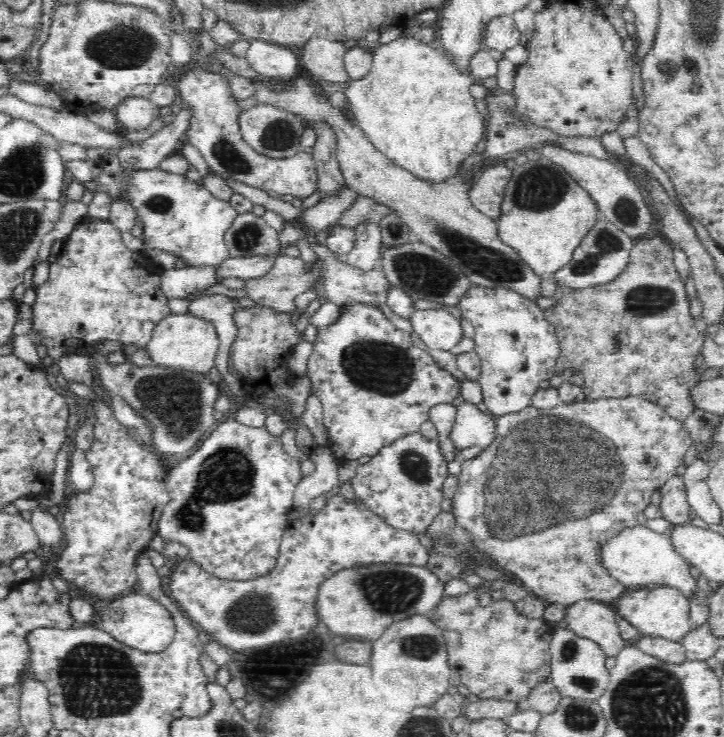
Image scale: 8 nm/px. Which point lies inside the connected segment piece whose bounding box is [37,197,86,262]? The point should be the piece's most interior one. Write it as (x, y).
(74, 209)

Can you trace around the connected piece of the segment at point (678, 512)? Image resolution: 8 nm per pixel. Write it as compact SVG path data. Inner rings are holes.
M676 473L668 478L658 490L660 492L660 512L671 525L689 523L692 511L687 502L685 485L682 476Z

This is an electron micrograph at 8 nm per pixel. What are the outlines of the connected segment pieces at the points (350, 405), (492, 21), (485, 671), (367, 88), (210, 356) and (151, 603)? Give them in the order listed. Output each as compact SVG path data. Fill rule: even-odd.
M365 304L342 307L340 318L334 324L317 327L316 339L312 343L312 352L310 352L308 360L306 360L305 377L309 381L310 391L316 395L318 402L322 404L322 424L326 428L326 436L328 436L327 446L335 452L336 457L340 461L356 460L361 456L371 457L381 446L386 446L397 436L407 432L418 431L424 419L429 418L429 408L433 404L451 403L460 394L462 388L462 382L440 368L438 363L424 349L422 350L414 346L409 333L396 329L384 316L383 312Z
M496 15L489 18L482 35L482 46L487 50L494 49L504 52L522 41L512 15Z
M474 588L469 594L458 598L444 597L430 618L442 629L448 651L449 668L458 671L460 682L478 697L498 697L524 702L533 684L538 684L544 675L548 675L550 653L548 652L551 626L543 619L530 619L518 614L512 603L500 596L491 598L487 589Z
M408 26L400 28L400 36L396 40L392 40L388 44L373 44L367 47L370 55L372 55L372 62L370 62L368 72L358 80L348 80L348 82L344 83L344 86L342 85L342 88L334 88L336 92L344 94L346 112L348 113L348 117L352 119L352 124L364 133L365 137L370 141L370 144L374 145L376 150L379 150L386 158L389 158L398 166L412 172L412 174L432 181L446 178L451 179L457 167L457 162L472 149L476 148L478 140L483 138L484 135L485 118L478 111L474 103L475 98L469 91L472 84L474 84L473 81L468 77L468 74L461 72L458 65L444 51L432 48L430 44L422 43L422 39L416 36L416 33L412 33Z
M188 309L186 312L178 312L178 314L171 311L165 314L164 318L161 318L152 329L151 338L146 349L156 365L170 365L206 373L214 365L217 344L214 321L192 313Z
M137 590L122 593L114 598L99 615L98 626L108 633L116 642L145 653L159 653L172 641L175 626L168 610L150 595L144 595Z

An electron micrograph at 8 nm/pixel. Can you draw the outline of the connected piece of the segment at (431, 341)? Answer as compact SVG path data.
M409 309L407 319L412 324L412 330L428 348L449 350L463 336L459 320L444 309Z

